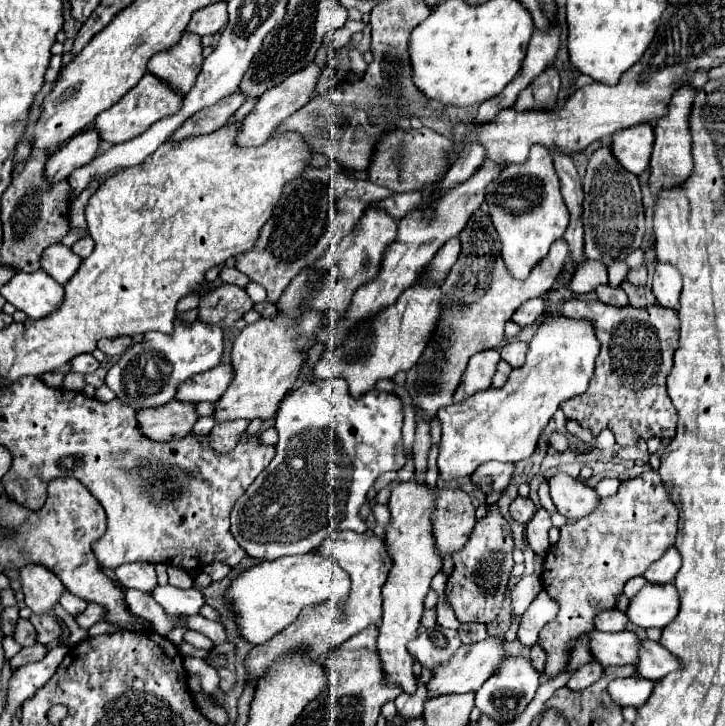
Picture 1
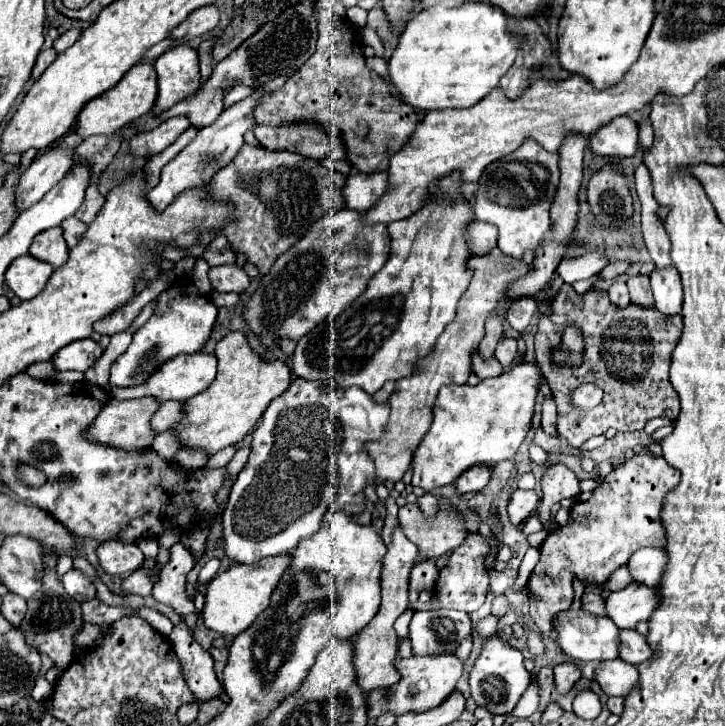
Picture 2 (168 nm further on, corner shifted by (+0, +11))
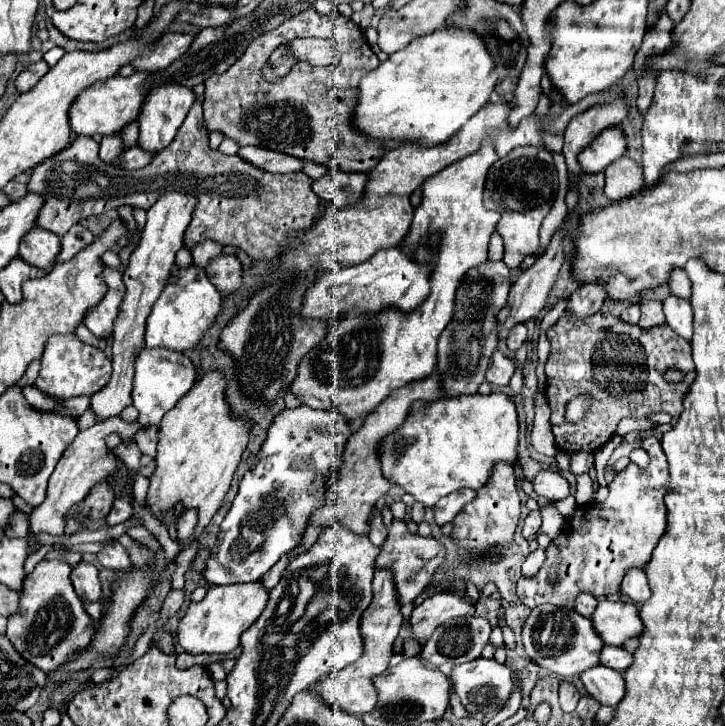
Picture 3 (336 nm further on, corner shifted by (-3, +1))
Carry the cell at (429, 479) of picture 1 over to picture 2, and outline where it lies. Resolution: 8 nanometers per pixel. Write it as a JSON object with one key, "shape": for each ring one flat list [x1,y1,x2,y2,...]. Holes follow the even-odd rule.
{"shape":[[442,498,442,504,434,518,425,518,415,503,402,506,398,518,400,526,404,528,404,534,420,548,420,558,438,558,446,552,456,550,466,540,466,518,446,498]]}

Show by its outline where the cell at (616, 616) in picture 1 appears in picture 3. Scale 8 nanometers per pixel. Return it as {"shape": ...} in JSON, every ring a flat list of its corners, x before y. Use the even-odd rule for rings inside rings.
{"shape":[[581,592,577,598,575,598,575,612,583,614,585,618,591,618,593,610,597,606,597,598,593,594,587,594,587,592]]}

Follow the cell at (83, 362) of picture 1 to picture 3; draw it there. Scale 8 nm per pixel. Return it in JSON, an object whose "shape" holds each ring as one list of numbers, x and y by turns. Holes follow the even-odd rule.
{"shape":[[53,334,47,340,45,352,41,356,41,370,35,386,53,400,69,400,75,396,93,396,111,378,111,360,103,350,81,342,75,334]]}

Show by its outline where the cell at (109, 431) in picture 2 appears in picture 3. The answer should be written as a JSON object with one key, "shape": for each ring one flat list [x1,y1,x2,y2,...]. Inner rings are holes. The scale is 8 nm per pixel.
{"shape":[[119,416,115,418,109,418,107,422,101,422,101,424,93,424,91,428,79,432,73,440,73,444,65,450,65,454,61,456,55,472,51,474,49,478,49,488,47,488,47,496,45,500,33,508,31,512,31,526,29,526,29,532,31,536,37,536,37,534,63,534,63,528,65,528,65,514,75,508,85,496,87,492,91,490,93,484,101,482,103,478,107,478,119,464,121,460,117,458,117,454,109,452,107,450,107,444,105,444,105,436,109,432,119,432,121,434,121,440,127,440,127,438,133,438,137,434,141,426,135,422,135,424,129,424,125,420,121,420]]}

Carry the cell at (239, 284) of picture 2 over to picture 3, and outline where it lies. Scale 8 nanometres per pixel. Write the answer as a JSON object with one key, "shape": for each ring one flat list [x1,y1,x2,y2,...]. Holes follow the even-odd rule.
{"shape":[[219,254,207,264,205,272,209,282,223,294,233,294,243,284,243,268,237,256]]}

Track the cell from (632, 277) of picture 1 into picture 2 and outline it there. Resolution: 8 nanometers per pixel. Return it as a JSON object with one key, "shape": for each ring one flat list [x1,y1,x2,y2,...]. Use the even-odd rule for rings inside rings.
{"shape":[[612,262,612,264,608,264,608,266,600,272,600,276,614,280,614,278,622,276,622,274,628,270,628,266,630,266,630,262]]}

